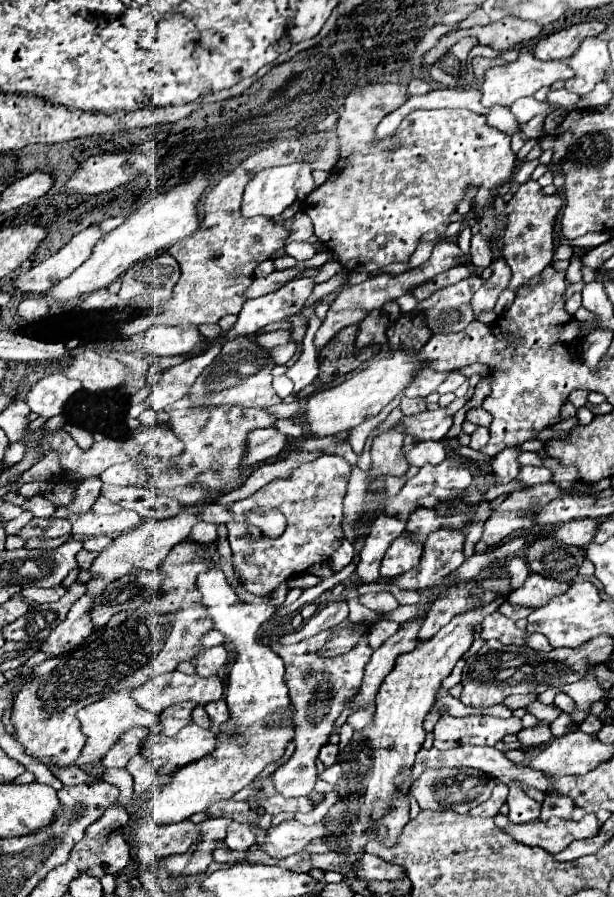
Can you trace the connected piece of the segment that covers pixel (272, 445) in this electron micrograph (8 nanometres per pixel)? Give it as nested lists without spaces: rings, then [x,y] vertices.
[[[256,429],[248,437],[248,453],[244,453],[244,461],[240,461],[240,467],[252,467],[264,461],[270,461],[278,457],[278,453],[286,445],[286,435],[282,435],[278,429]]]

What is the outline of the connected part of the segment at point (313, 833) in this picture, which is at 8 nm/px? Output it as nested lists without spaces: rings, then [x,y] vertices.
[[[294,819],[280,823],[278,827],[272,827],[268,831],[268,837],[264,837],[264,845],[252,845],[252,849],[260,849],[266,855],[274,859],[286,859],[288,855],[294,855],[302,851],[314,837],[326,837],[328,831],[324,823],[318,825],[302,825]]]

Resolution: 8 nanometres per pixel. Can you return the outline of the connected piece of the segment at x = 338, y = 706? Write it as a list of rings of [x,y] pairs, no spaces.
[[[344,621],[342,625],[338,625],[334,629],[322,631],[316,637],[304,639],[298,645],[280,645],[278,641],[272,643],[272,649],[282,657],[284,667],[286,667],[284,683],[290,689],[290,699],[292,699],[292,707],[294,707],[294,723],[296,723],[296,737],[294,737],[296,751],[284,765],[274,771],[272,776],[276,791],[282,797],[306,796],[306,793],[310,793],[314,789],[314,783],[316,783],[314,759],[318,757],[320,747],[328,741],[334,721],[340,717],[346,703],[360,689],[362,677],[364,677],[364,667],[372,655],[372,649],[368,647],[366,637],[362,637],[360,643],[344,657],[340,655],[336,659],[318,659],[318,649],[322,649],[324,643],[330,639],[330,635],[334,631],[340,631],[344,625],[348,625],[348,621]]]

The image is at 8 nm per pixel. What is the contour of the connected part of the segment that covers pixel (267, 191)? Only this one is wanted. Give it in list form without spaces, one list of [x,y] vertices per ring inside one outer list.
[[[292,163],[286,167],[270,167],[246,185],[242,215],[244,217],[278,217],[286,207],[296,201],[294,181],[304,163]]]

